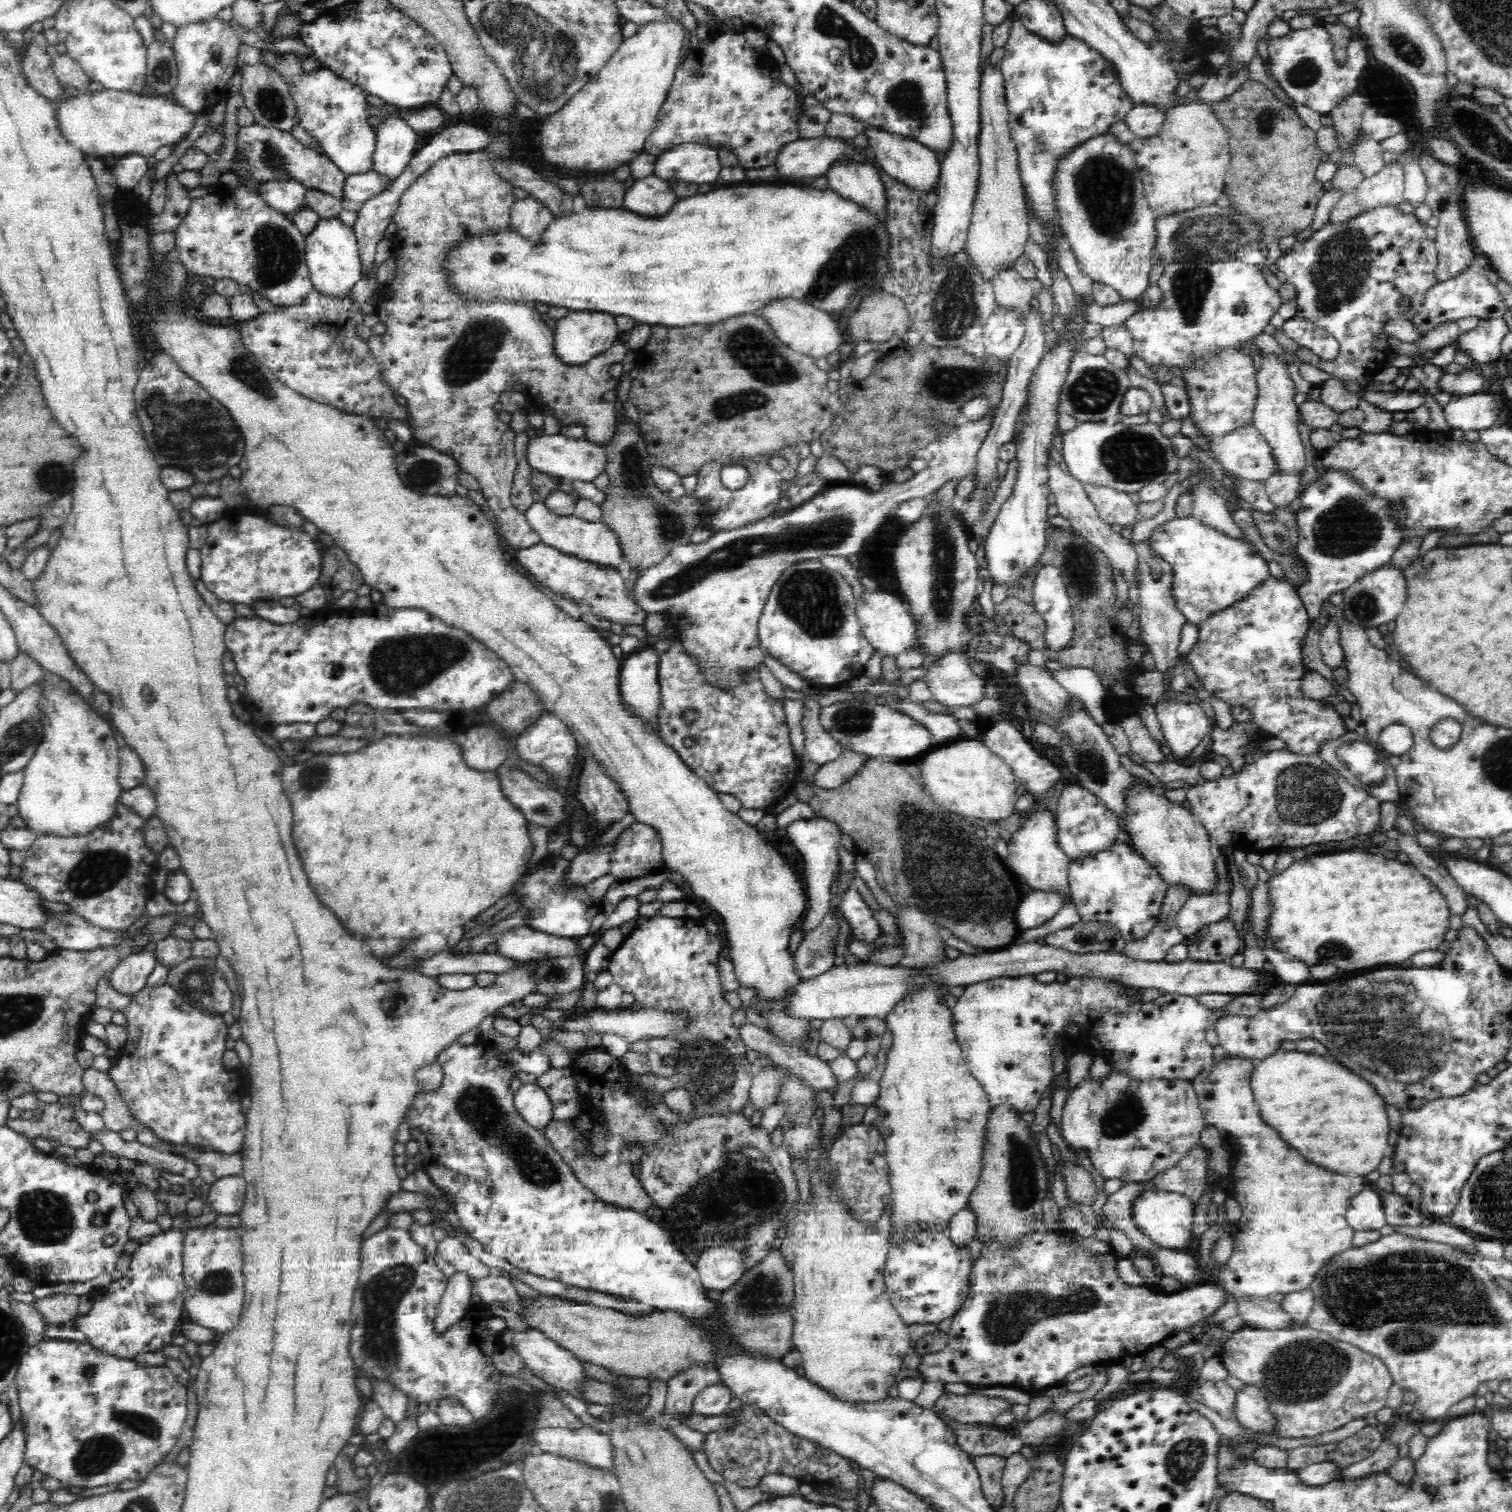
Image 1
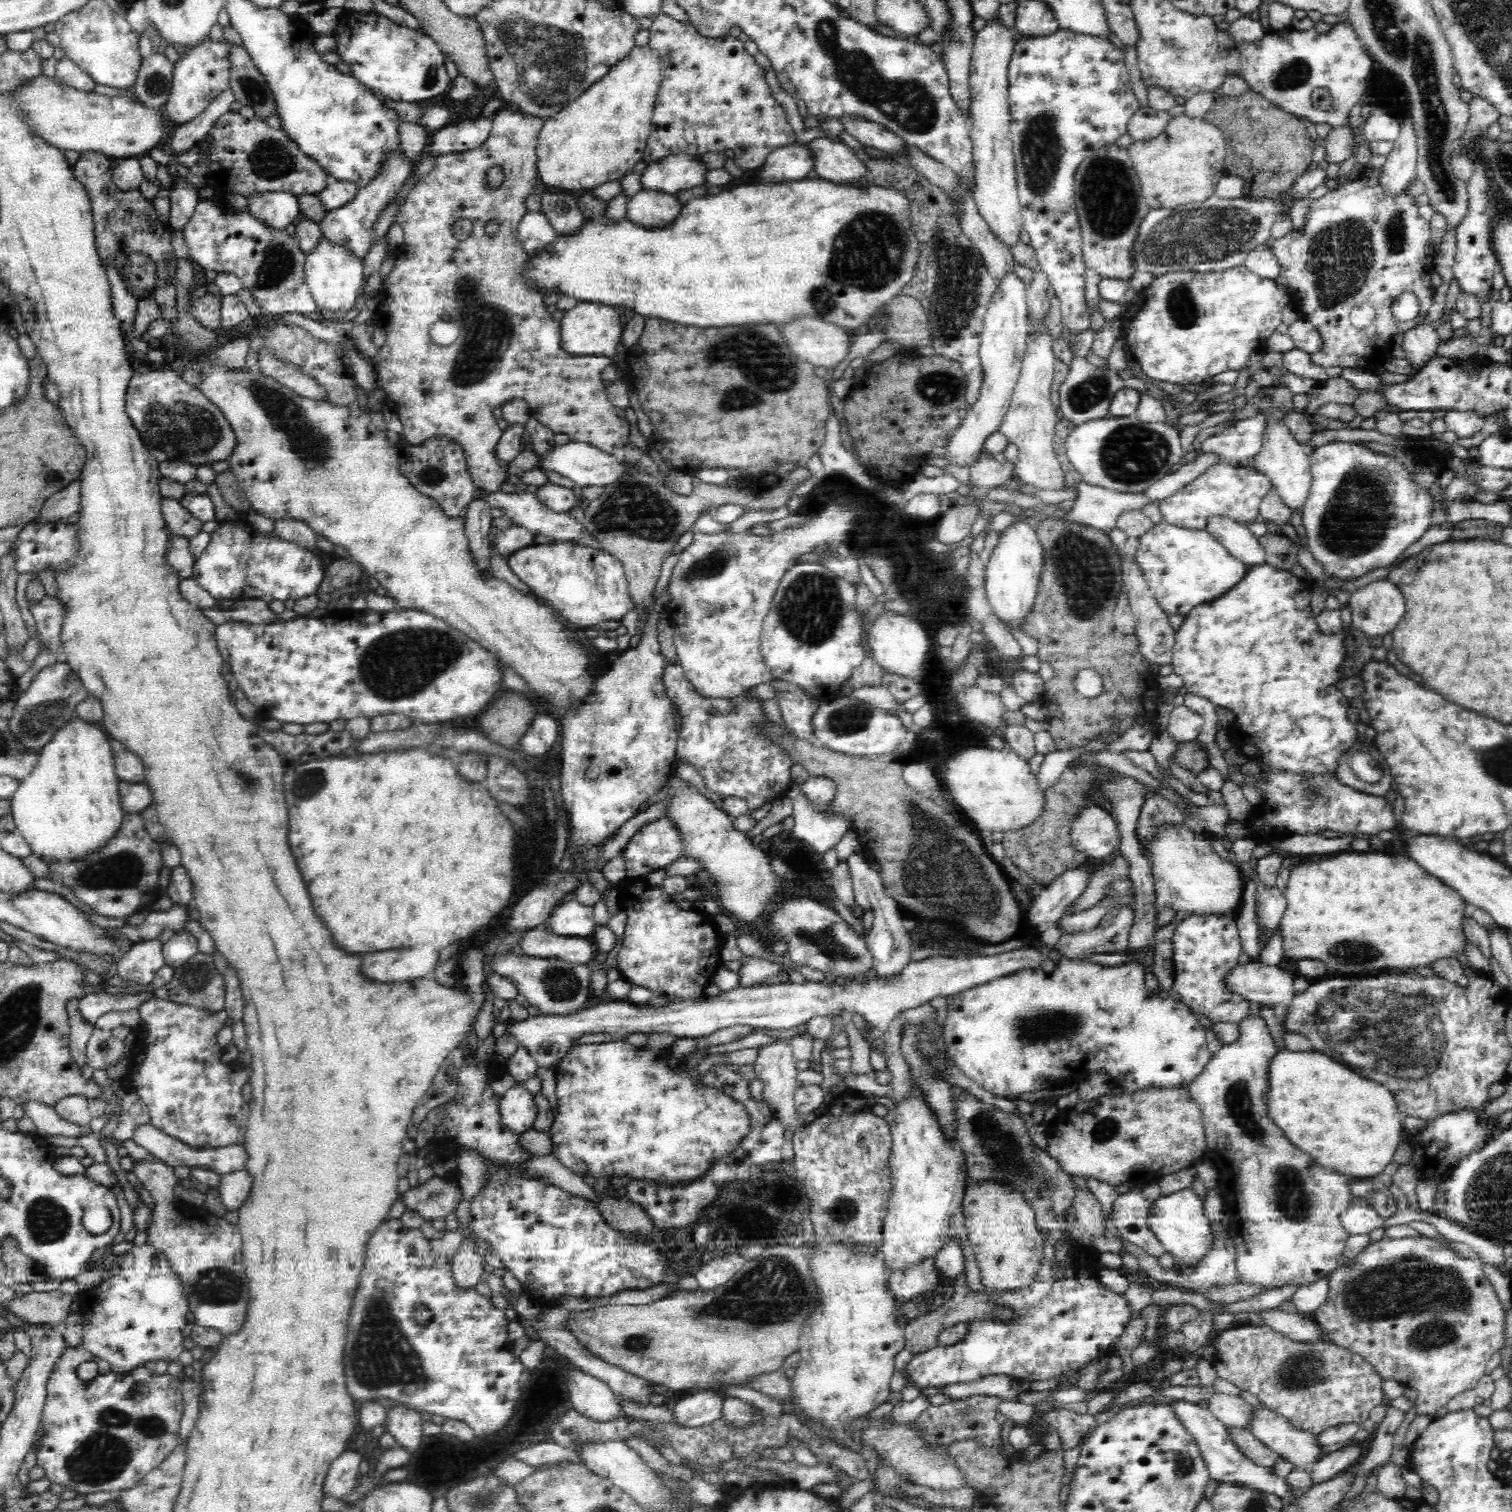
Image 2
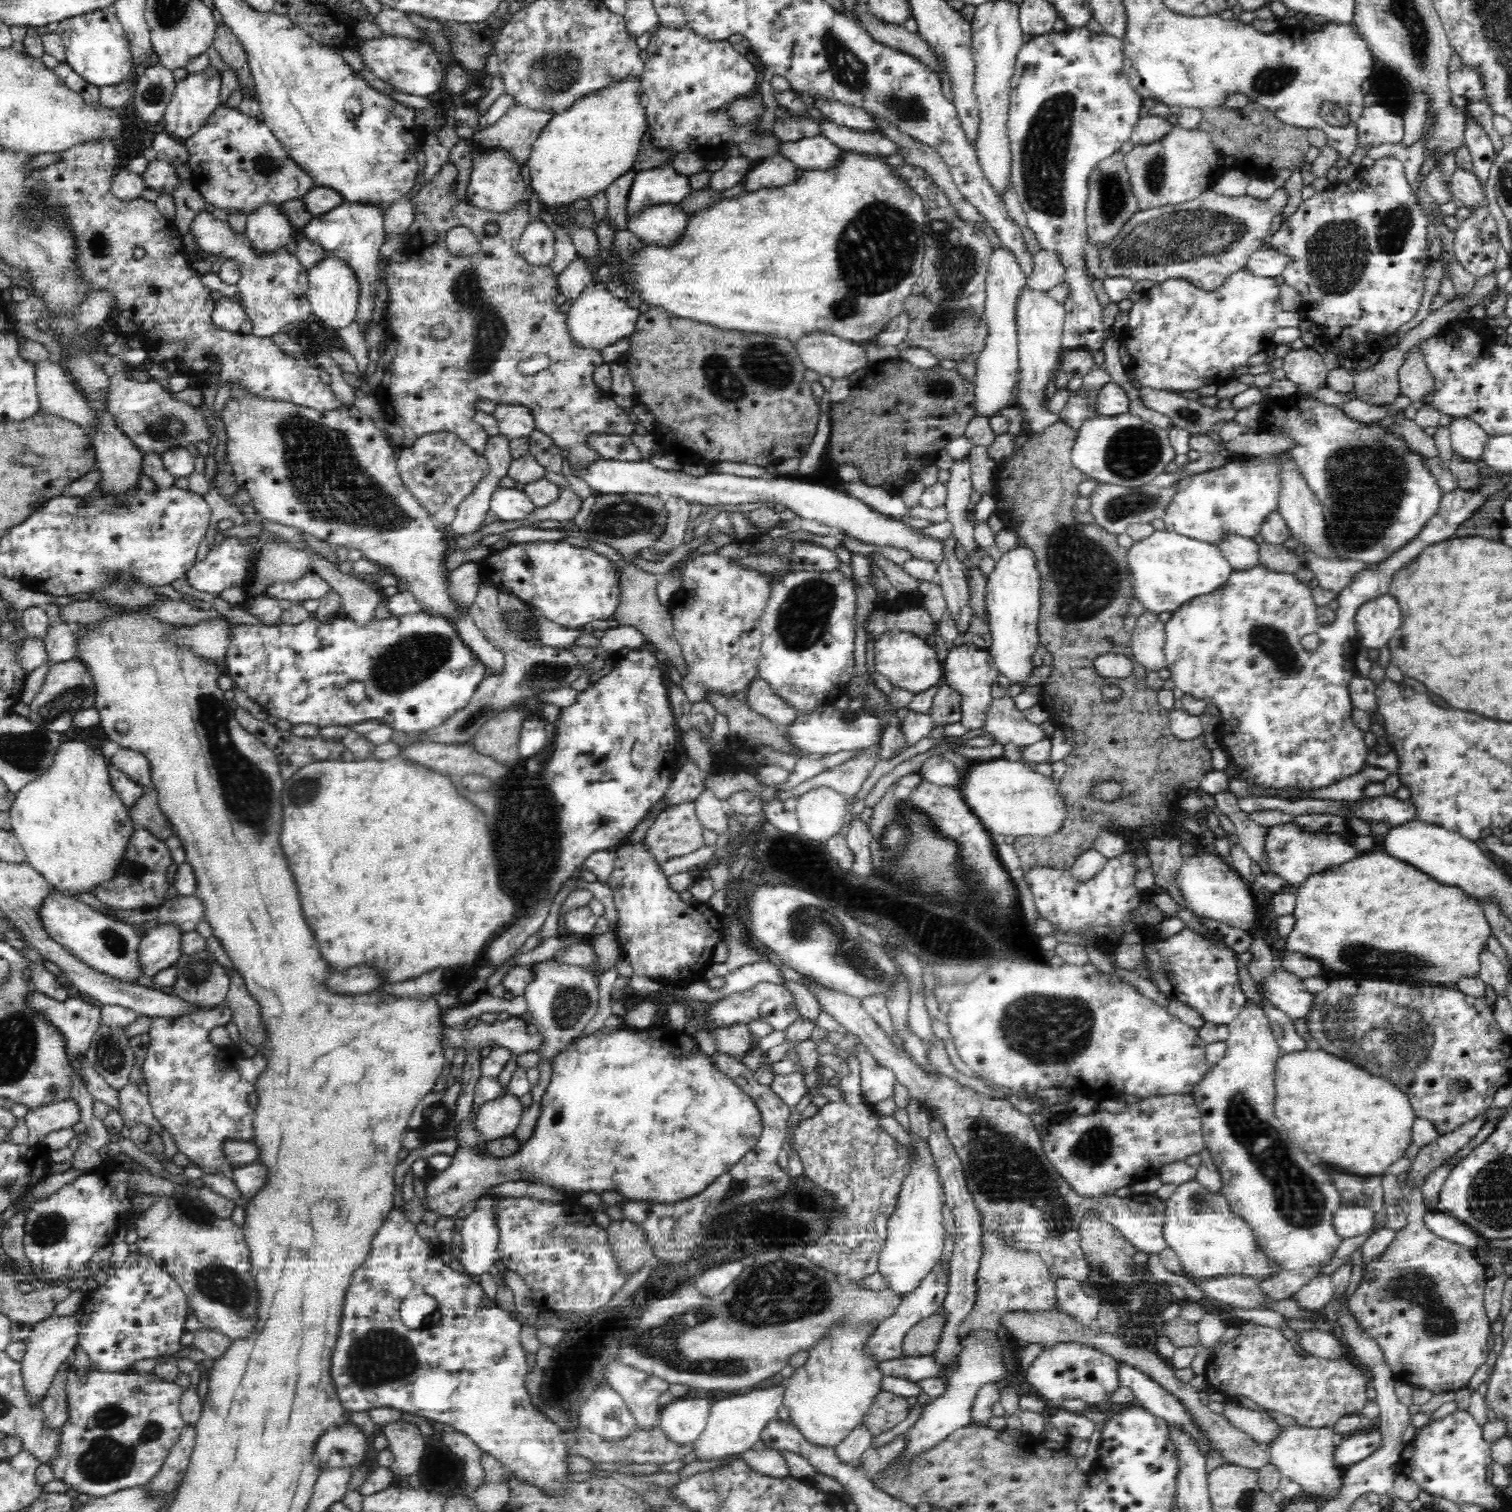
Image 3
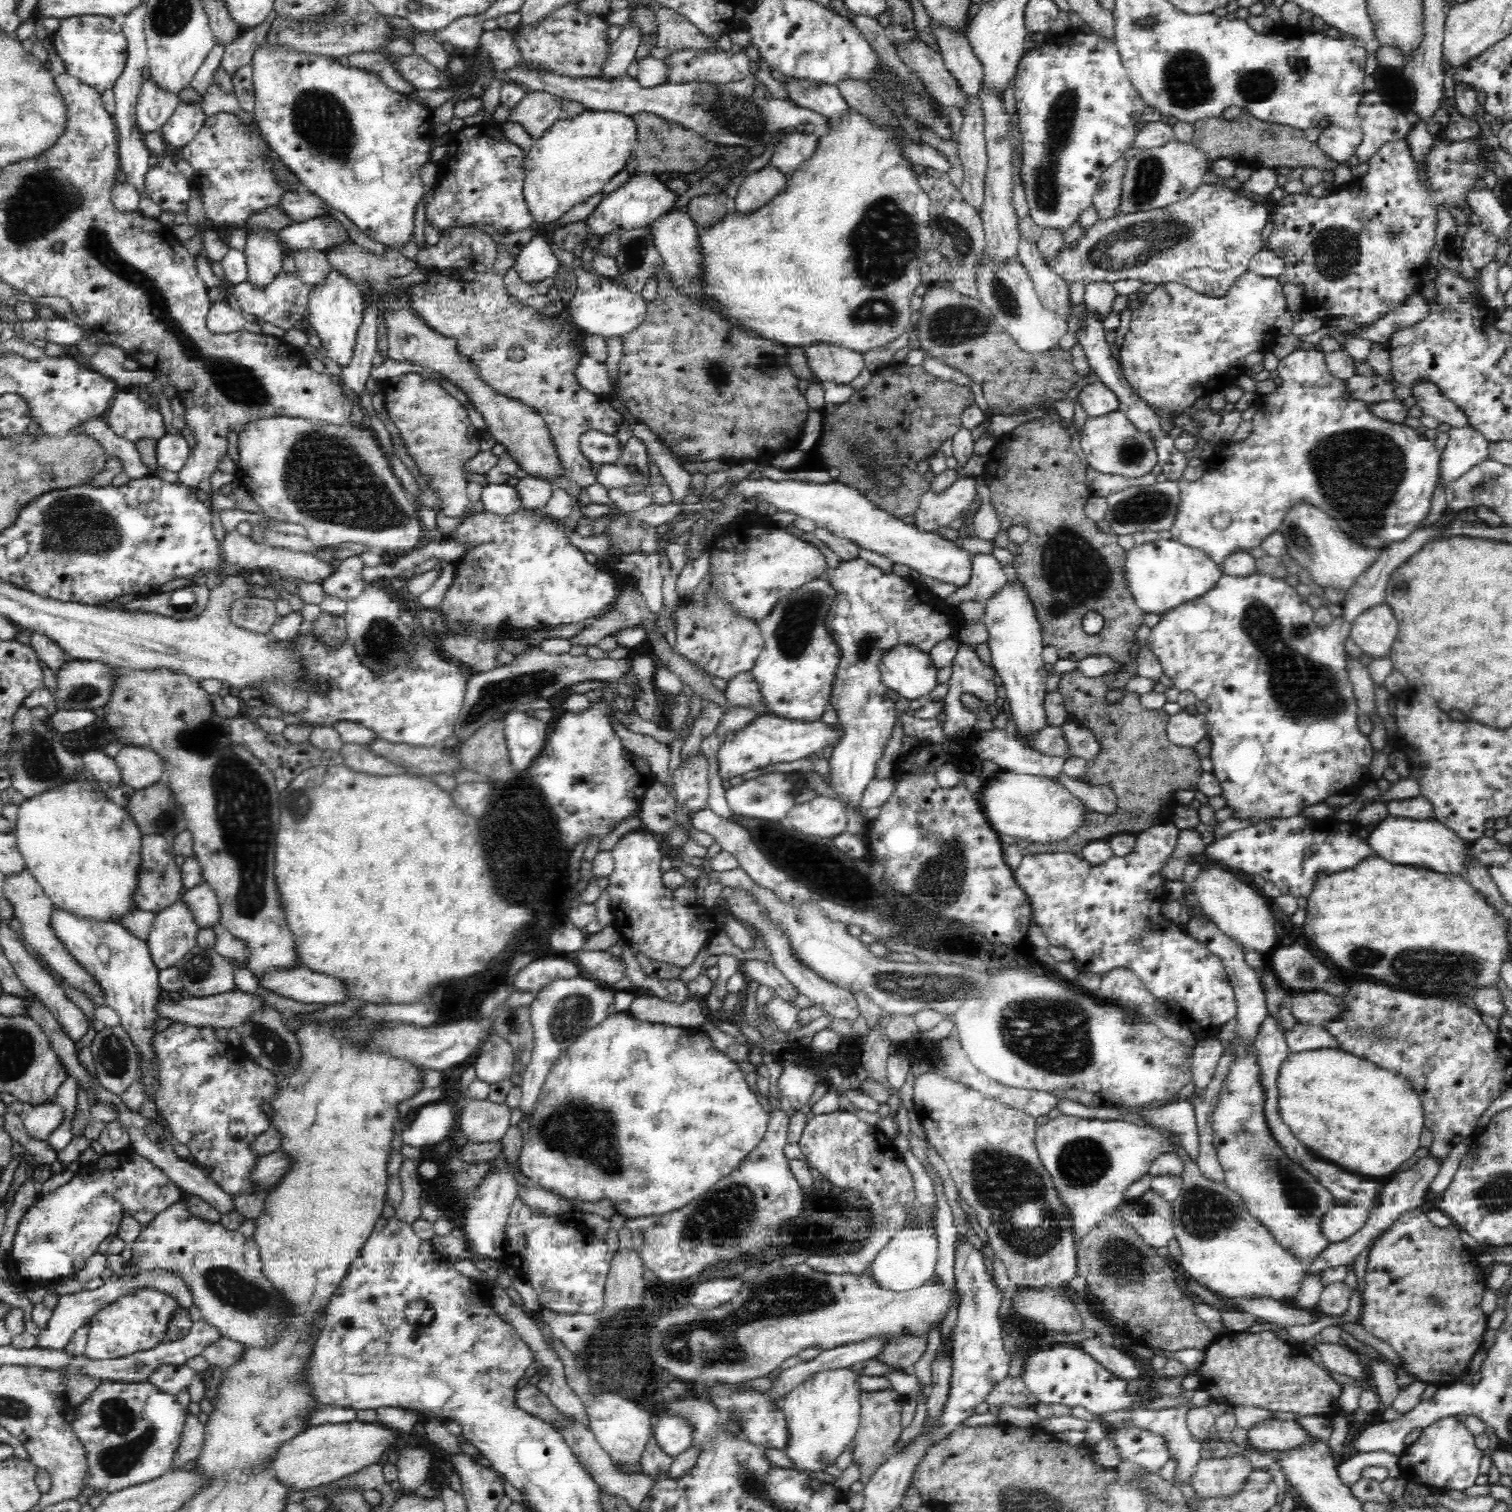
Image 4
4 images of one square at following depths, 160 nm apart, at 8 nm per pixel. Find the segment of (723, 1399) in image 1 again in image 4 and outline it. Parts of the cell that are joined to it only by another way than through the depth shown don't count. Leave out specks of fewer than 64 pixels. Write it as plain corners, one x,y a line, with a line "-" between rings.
666,1415
654,1422
654,1426
656,1443
664,1454
675,1457
690,1447
693,1428
689,1426
689,1422

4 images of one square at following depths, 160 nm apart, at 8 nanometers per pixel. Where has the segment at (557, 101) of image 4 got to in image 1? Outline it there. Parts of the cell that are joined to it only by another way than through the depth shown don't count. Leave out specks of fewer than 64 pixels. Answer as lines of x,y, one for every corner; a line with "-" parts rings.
505,131
499,133
497,136
492,138
486,148
482,148
480,151
471,153
452,153
447,154
445,157
438,159
434,166
431,166
424,174
421,174
406,192
401,194
399,198
398,206
396,207
393,222
396,224
398,231
395,237
392,239
392,243
395,246
400,246
400,254
398,249
394,247
393,257
396,262
396,273
395,277
390,281
390,284
381,286
379,289
379,302
375,306
375,314
379,316
380,323
386,326
386,331
383,335
371,335
367,340
368,349
370,353
374,354
374,357
378,360
378,375
382,380
382,383
386,383
387,386
394,390
395,395
400,399
409,414
408,427
411,429
412,441
418,444
427,445
443,454
453,457
459,464
459,468
463,473
466,473
472,478
476,479
476,482
481,486
482,494
488,508
494,512
494,516
498,518
498,526
501,527
500,534
502,539
506,541
506,546
512,553
517,550
530,548
541,543
538,533
534,533
533,528
528,525
524,515
518,512
517,508
511,501
511,488
513,486
513,474
517,466
515,458
515,434
509,428
509,424
500,422
495,410
495,404
499,402
500,396
504,394
504,391
518,391
522,394
526,400
531,403
538,405
539,412
547,409
552,410
552,415
560,422
561,427
569,425
581,425
584,427
584,439
605,447
606,442
609,442
610,438
614,438
614,434
617,433
619,416
617,415
617,406
612,403
604,402
603,396
608,391
615,390
618,380
612,378
609,373
609,368
613,364
621,363
624,356
627,354
629,349
627,345
622,345
619,340
614,343
612,348
602,351
602,354
592,358
589,362
584,365
570,366
563,364
559,360
558,355
554,352
554,328
548,327
544,321
540,319
540,314
536,311
534,303
530,302
512,302
510,301
498,301
484,302
484,301
470,301
469,298
462,298
461,294
458,294
457,290
454,290
453,282
450,281
449,272
445,268
446,254
449,254
449,250
457,245
458,242
462,242
466,238
478,237
480,234
494,233
500,229
511,228
511,210
513,204
517,201
516,195
513,190
516,188
510,184
507,180
500,178
493,169
496,157
506,157
506,159
518,159
517,152
522,147
513,140
512,132

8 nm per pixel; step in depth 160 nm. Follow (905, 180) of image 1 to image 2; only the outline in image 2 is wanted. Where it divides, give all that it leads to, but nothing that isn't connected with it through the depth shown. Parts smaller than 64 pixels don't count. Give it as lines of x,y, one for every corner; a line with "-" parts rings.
840,117
844,130
858,139
865,147
876,147
886,154
896,154
904,148
904,141
890,130
876,122
866,121
860,117

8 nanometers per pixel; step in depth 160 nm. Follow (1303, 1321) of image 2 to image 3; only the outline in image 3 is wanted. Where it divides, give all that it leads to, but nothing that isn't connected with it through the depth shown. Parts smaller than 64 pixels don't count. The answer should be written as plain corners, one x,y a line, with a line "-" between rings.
1320,1329
1300,1332
1297,1344
1309,1354
1314,1354
1316,1358
1334,1360
1334,1358
1344,1358
1346,1354
1346,1351
1342,1350
1341,1342
1338,1342
1334,1334

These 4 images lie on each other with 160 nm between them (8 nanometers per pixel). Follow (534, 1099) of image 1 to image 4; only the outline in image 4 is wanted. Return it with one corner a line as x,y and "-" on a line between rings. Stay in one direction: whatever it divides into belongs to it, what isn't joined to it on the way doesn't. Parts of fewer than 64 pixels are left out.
468,1098
462,1106
460,1129
468,1142
499,1141
510,1127
510,1107
506,1104

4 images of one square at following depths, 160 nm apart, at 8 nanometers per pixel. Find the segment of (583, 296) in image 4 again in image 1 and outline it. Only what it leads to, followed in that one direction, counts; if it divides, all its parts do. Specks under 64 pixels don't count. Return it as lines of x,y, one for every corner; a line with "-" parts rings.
568,312
558,319
554,331
554,352
563,364
584,365
592,358
614,346
619,338
620,328
612,314
586,314
586,312

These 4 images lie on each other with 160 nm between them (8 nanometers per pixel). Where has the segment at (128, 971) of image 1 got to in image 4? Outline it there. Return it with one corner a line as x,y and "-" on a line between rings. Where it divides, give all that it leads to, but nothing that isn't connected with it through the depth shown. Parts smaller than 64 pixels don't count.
182,900
156,913
147,942
155,968
164,970
174,967
196,946
200,930

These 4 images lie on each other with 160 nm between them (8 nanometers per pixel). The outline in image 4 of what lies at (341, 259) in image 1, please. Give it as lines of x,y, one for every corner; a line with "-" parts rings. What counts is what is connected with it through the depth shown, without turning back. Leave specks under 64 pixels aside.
330,270
326,282
309,291
308,320
313,331
320,338
320,347
326,356
337,362
340,370
345,369
354,354
358,329
364,318
362,294
350,278
342,277
336,270

